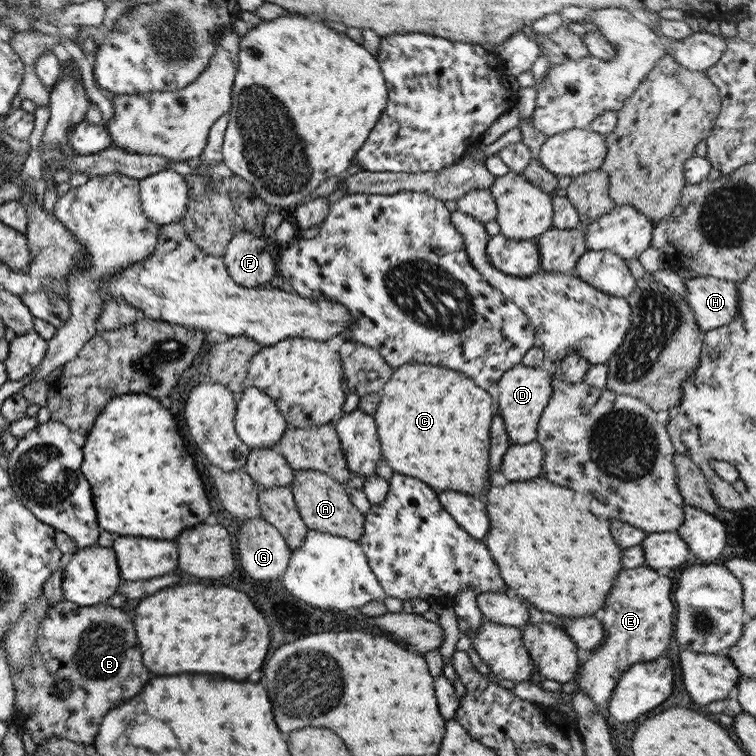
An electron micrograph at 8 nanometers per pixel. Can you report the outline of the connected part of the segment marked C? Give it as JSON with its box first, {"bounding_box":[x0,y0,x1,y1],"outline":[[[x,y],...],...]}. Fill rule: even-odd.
{"bounding_box":[372,362,493,499],"outline":[[[408,362],[392,369],[391,376],[379,390],[379,402],[372,417],[375,421],[378,443],[380,444],[380,456],[394,473],[403,474],[424,482],[434,491],[454,490],[455,492],[465,493],[482,499],[487,484],[489,484],[488,475],[488,448],[489,448],[489,429],[493,416],[491,408],[491,397],[485,389],[479,388],[471,378],[456,370],[448,369],[435,365],[419,364]]]}

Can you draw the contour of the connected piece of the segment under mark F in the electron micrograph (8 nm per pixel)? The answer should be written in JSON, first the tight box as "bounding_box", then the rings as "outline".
{"bounding_box":[222,232,276,289],"outline":[[[249,232],[236,233],[226,244],[222,262],[228,275],[243,288],[257,289],[269,285],[276,271],[265,243]]]}

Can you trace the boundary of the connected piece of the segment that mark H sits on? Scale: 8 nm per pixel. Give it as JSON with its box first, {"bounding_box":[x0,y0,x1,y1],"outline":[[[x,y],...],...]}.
{"bounding_box":[682,277,738,331],"outline":[[[712,277],[684,280],[686,293],[682,299],[690,306],[696,326],[709,331],[731,322],[738,313],[738,287],[736,282]]]}

